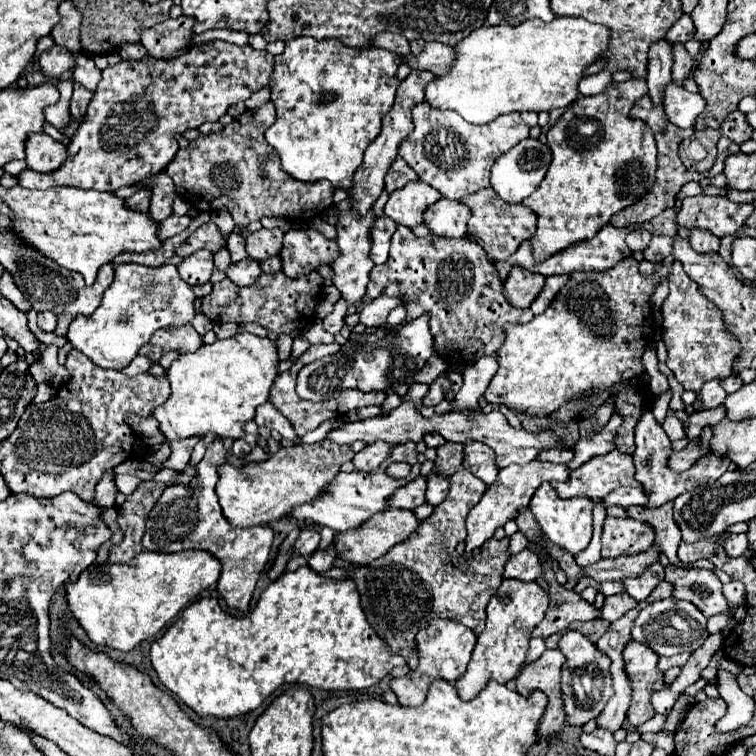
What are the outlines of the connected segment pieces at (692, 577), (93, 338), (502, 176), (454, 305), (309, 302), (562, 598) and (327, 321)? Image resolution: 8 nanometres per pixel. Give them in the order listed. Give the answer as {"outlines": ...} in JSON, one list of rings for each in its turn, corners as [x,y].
{"outlines":[[[[675,565],[665,567],[665,581],[673,585],[673,597],[691,601],[707,617],[727,611],[727,601],[721,593],[723,583],[713,571],[707,569],[683,569]]],[[[137,263],[115,265],[115,279],[105,291],[101,305],[91,315],[77,315],[67,331],[73,349],[87,355],[103,369],[123,369],[137,355],[139,347],[149,343],[151,335],[167,325],[187,325],[195,317],[195,295],[179,277],[173,263],[161,267],[143,267]]],[[[529,137],[527,141],[521,141],[519,145],[515,145],[515,149],[511,149],[503,157],[499,157],[499,161],[495,161],[495,165],[491,169],[491,187],[503,201],[521,203],[525,197],[529,197],[539,187],[539,183],[543,181],[543,177],[549,169],[549,163],[551,163],[549,145],[539,139]]],[[[397,227],[391,239],[391,251],[387,265],[375,265],[371,271],[371,283],[367,285],[367,299],[375,301],[381,295],[393,295],[403,301],[403,307],[407,309],[407,321],[413,321],[415,317],[429,315],[429,327],[431,335],[435,337],[435,353],[447,361],[447,365],[473,365],[485,355],[495,353],[505,335],[503,327],[507,323],[529,323],[533,319],[531,309],[515,309],[509,305],[509,301],[503,295],[503,281],[499,281],[499,275],[495,273],[495,265],[489,263],[483,247],[475,245],[475,241],[469,239],[445,239],[445,237],[415,237],[407,227]]],[[[317,271],[303,275],[299,279],[287,279],[279,273],[261,273],[259,281],[249,287],[239,287],[229,279],[213,285],[213,291],[203,297],[201,311],[213,323],[259,323],[271,333],[287,333],[291,337],[301,335],[315,319],[315,305],[321,299],[323,279]]],[[[541,551],[539,557],[543,559],[543,579],[549,583],[549,609],[545,619],[535,627],[533,637],[549,637],[553,633],[565,631],[573,621],[591,621],[599,617],[599,611],[581,599],[577,593],[565,589],[555,581],[555,573],[547,561],[547,553]]],[[[337,301],[337,303],[335,303],[333,313],[331,313],[331,315],[327,315],[327,317],[323,319],[323,329],[325,329],[325,331],[329,331],[329,333],[333,333],[333,335],[337,335],[337,333],[339,333],[339,329],[343,327],[345,311],[347,311],[347,303],[345,303],[345,301]]]]}

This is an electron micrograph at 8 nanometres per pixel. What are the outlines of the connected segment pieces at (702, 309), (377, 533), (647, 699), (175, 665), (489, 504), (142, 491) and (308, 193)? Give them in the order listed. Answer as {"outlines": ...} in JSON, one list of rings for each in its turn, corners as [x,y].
{"outlines":[[[[679,261],[673,263],[669,275],[669,295],[663,301],[663,343],[667,347],[667,367],[683,389],[699,393],[703,383],[711,379],[725,379],[733,373],[731,365],[739,353],[739,341],[727,331],[721,311],[699,293],[695,281],[687,277]]],[[[391,507],[387,509],[387,513],[379,513],[379,517],[371,517],[371,521],[363,525],[363,529],[351,529],[351,533],[335,533],[333,547],[337,549],[337,559],[345,559],[355,565],[367,565],[379,559],[381,555],[385,555],[391,549],[391,545],[405,541],[417,529],[417,525],[419,521],[413,515],[413,511]]],[[[629,641],[623,649],[623,661],[633,687],[627,719],[633,727],[637,727],[655,715],[651,707],[651,695],[667,685],[663,683],[663,673],[657,671],[657,655],[647,645]]],[[[307,565],[299,567],[297,571],[293,573],[285,573],[281,575],[277,581],[273,581],[259,597],[255,609],[237,619],[229,613],[225,613],[217,599],[213,597],[205,597],[205,599],[199,599],[195,601],[193,605],[189,605],[181,617],[165,631],[165,635],[161,639],[157,639],[153,645],[151,645],[151,651],[149,651],[149,659],[151,659],[151,665],[153,669],[157,671],[157,677],[161,679],[161,683],[173,691],[189,709],[193,709],[199,717],[219,717],[219,719],[229,719],[229,717],[237,717],[237,715],[245,715],[253,709],[257,709],[269,695],[273,695],[277,689],[281,689],[281,685],[307,685],[307,687],[315,687],[315,689],[325,689],[325,691],[359,691],[359,689],[369,689],[371,685],[379,683],[385,675],[387,675],[387,661],[393,657],[393,651],[389,649],[387,643],[383,643],[377,633],[371,629],[371,625],[367,625],[367,619],[365,619],[365,613],[359,605],[359,593],[355,591],[355,585],[353,581],[335,581],[335,579],[325,579],[321,575],[317,575],[313,569],[309,569]]],[[[531,461],[527,465],[509,465],[505,469],[499,471],[499,477],[495,479],[493,485],[487,487],[485,495],[481,497],[481,501],[469,511],[467,515],[467,539],[465,539],[465,553],[471,553],[473,549],[481,547],[487,539],[493,537],[495,529],[503,527],[507,521],[515,519],[515,513],[519,513],[519,509],[527,507],[535,489],[543,483],[543,481],[567,481],[569,477],[569,469],[567,465],[555,465],[555,463],[543,463],[543,461]]],[[[185,465],[183,471],[179,471],[179,479],[177,481],[169,481],[169,483],[159,483],[159,481],[143,481],[137,485],[137,489],[127,497],[127,501],[117,507],[117,525],[123,531],[123,541],[119,545],[111,545],[109,549],[109,561],[107,563],[127,563],[131,561],[137,553],[143,551],[141,545],[141,537],[145,533],[145,521],[151,513],[151,509],[155,507],[155,501],[161,497],[163,489],[167,489],[169,485],[181,483],[181,485],[189,485],[191,479],[195,477],[195,465]]],[[[269,101],[257,109],[245,111],[241,117],[233,119],[229,125],[225,125],[219,133],[199,135],[195,141],[191,141],[185,149],[179,149],[173,157],[171,165],[167,165],[165,173],[175,183],[175,193],[181,195],[195,211],[213,213],[219,209],[227,209],[235,221],[237,227],[249,225],[251,221],[259,221],[261,217],[279,217],[287,221],[311,221],[313,217],[319,217],[333,205],[333,185],[329,181],[319,183],[301,183],[297,179],[291,179],[287,173],[281,171],[281,161],[275,153],[275,149],[265,141],[265,129],[273,125],[275,121],[275,105]]]]}

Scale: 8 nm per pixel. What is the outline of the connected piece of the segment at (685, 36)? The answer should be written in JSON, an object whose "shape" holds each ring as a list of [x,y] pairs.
{"shape":[[[683,15],[669,31],[667,31],[667,41],[669,43],[687,43],[689,39],[695,37],[695,27],[689,15]]]}

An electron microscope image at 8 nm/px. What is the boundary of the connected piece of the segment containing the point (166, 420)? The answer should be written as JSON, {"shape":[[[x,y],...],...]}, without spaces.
{"shape":[[[237,333],[231,339],[201,345],[195,353],[181,353],[167,371],[171,395],[151,415],[159,421],[159,431],[167,441],[203,437],[207,433],[215,433],[221,439],[239,439],[243,437],[243,425],[251,421],[255,417],[255,409],[269,399],[269,389],[277,377],[277,363],[279,359],[275,343],[251,333]]]}

